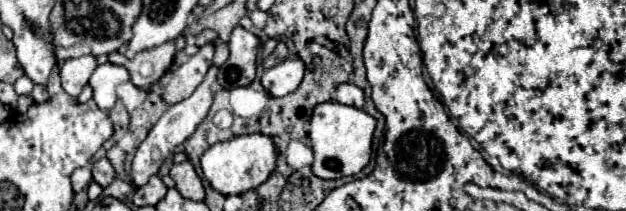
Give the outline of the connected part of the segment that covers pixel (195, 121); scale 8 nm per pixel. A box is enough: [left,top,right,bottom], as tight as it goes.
[130,66,218,186]

